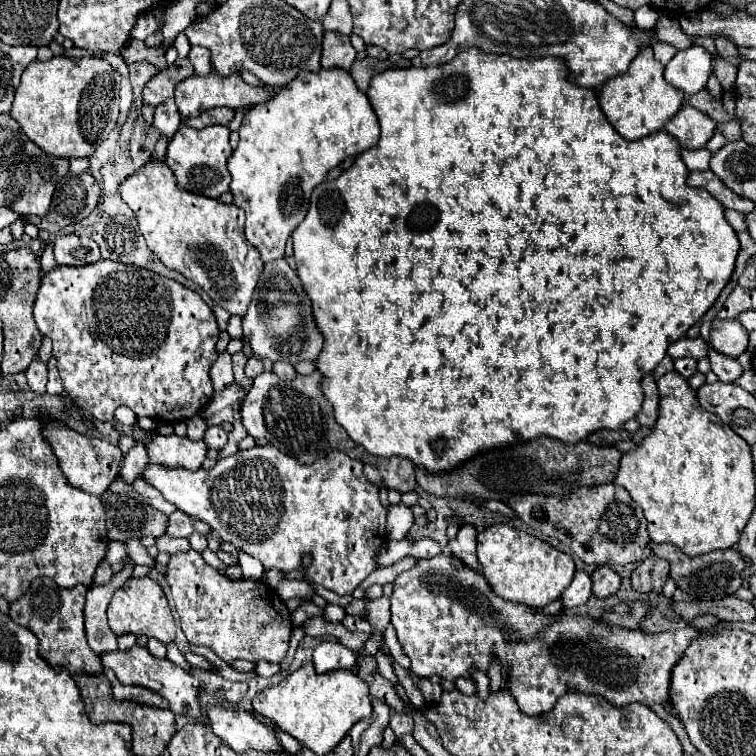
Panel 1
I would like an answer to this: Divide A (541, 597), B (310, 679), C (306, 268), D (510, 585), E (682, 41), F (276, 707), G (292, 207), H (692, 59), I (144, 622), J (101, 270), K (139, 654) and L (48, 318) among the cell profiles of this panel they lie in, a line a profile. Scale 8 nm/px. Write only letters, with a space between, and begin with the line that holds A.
A D
B F
C
E
G
H
I
J L
K

